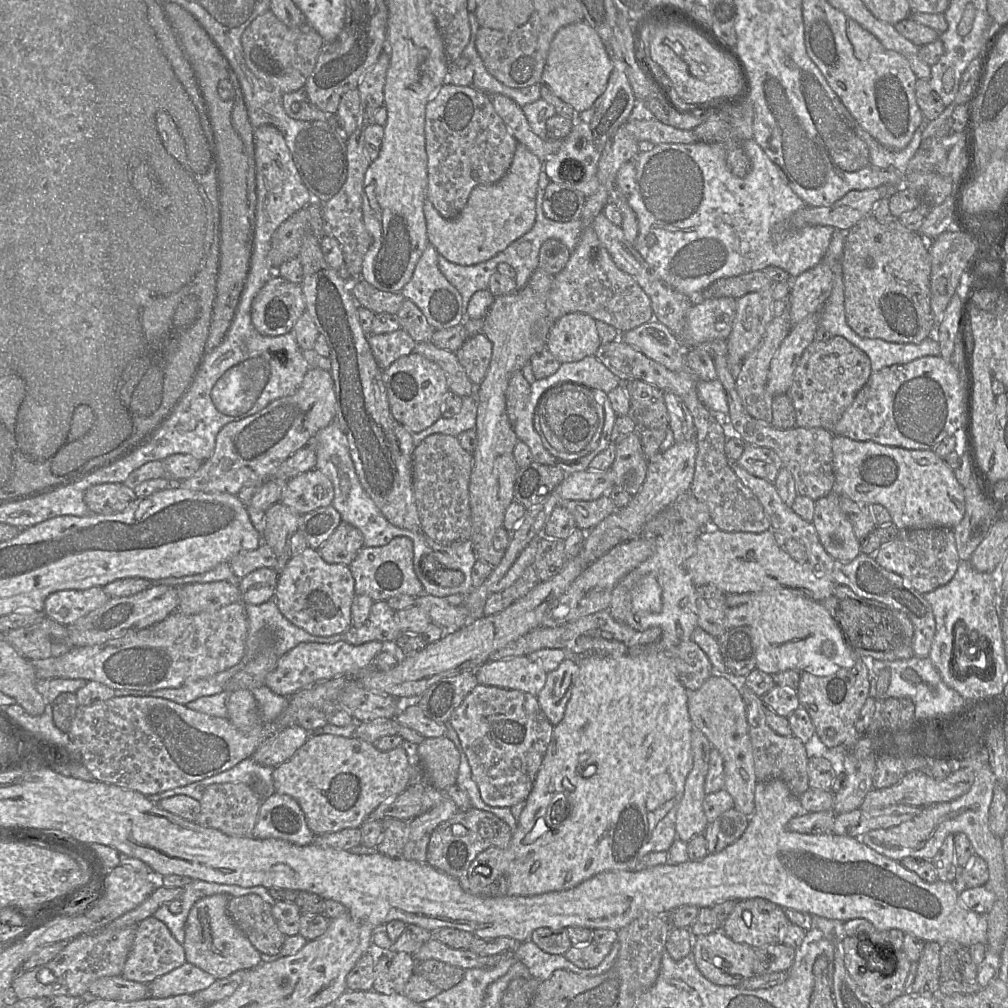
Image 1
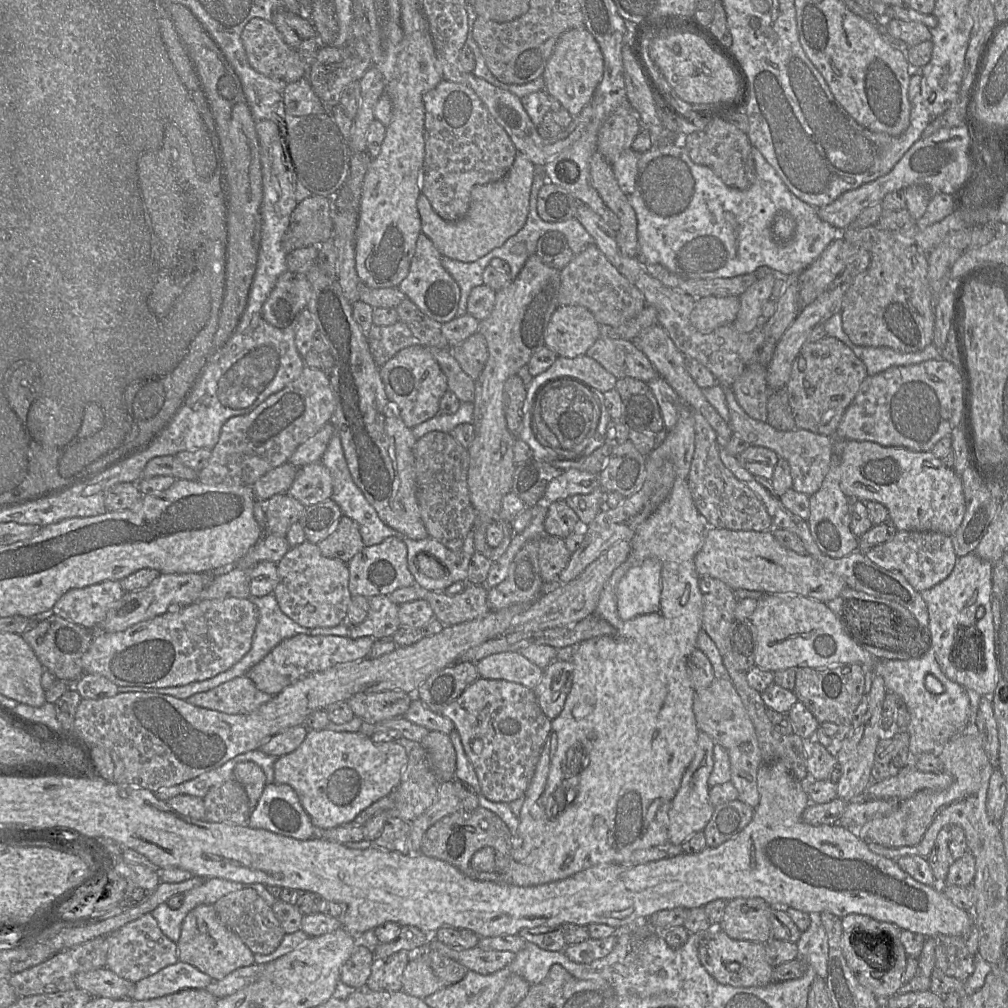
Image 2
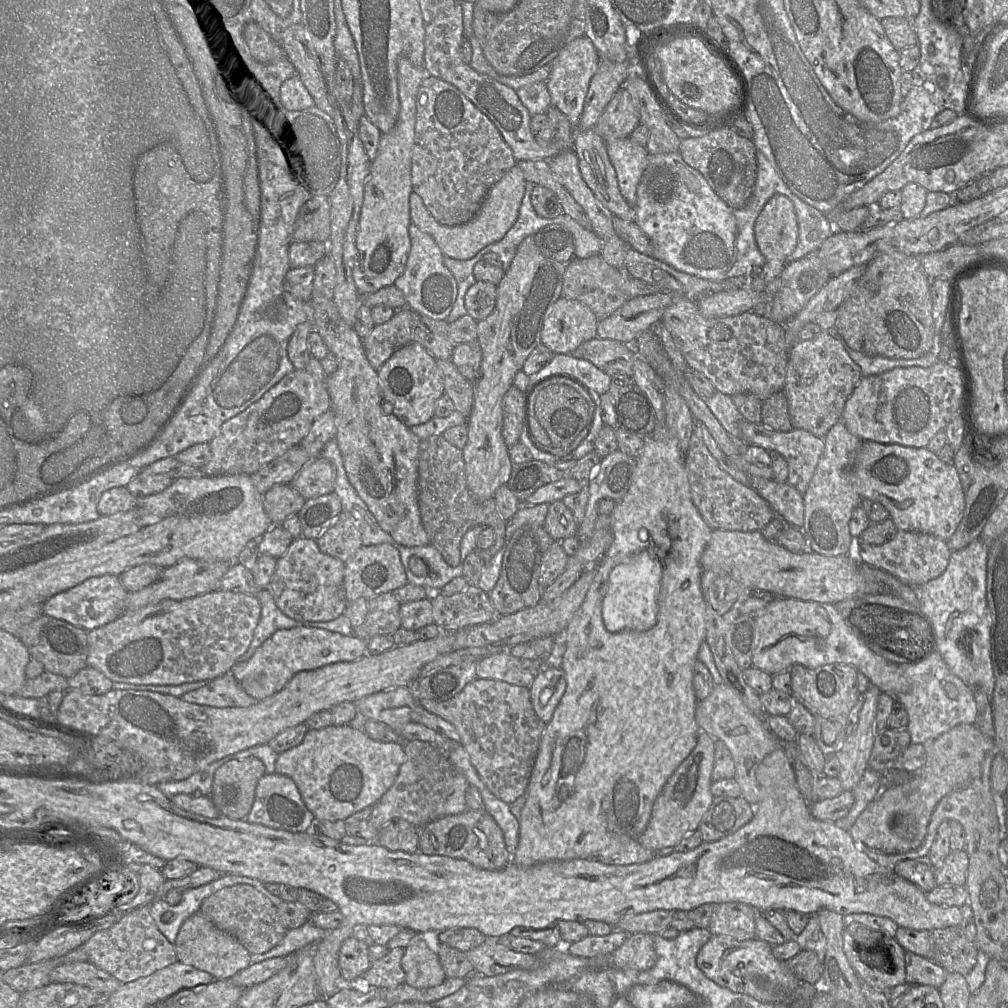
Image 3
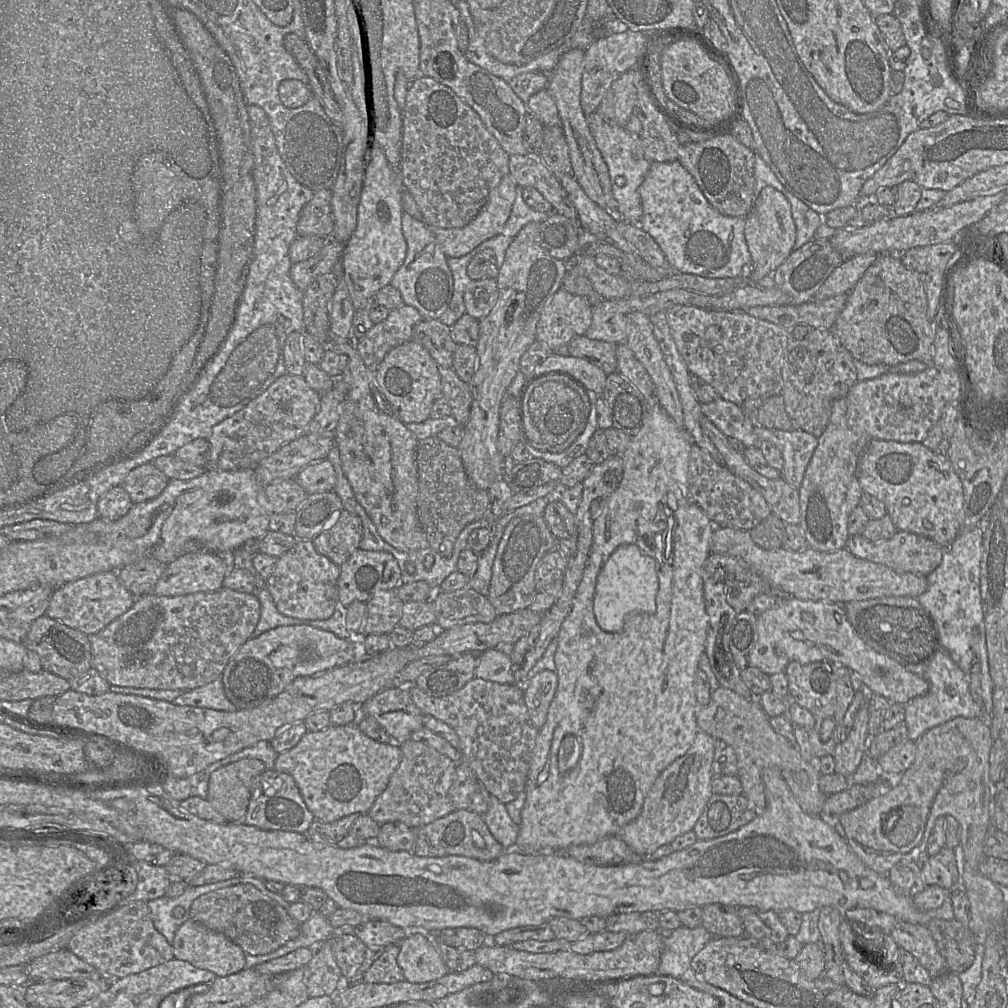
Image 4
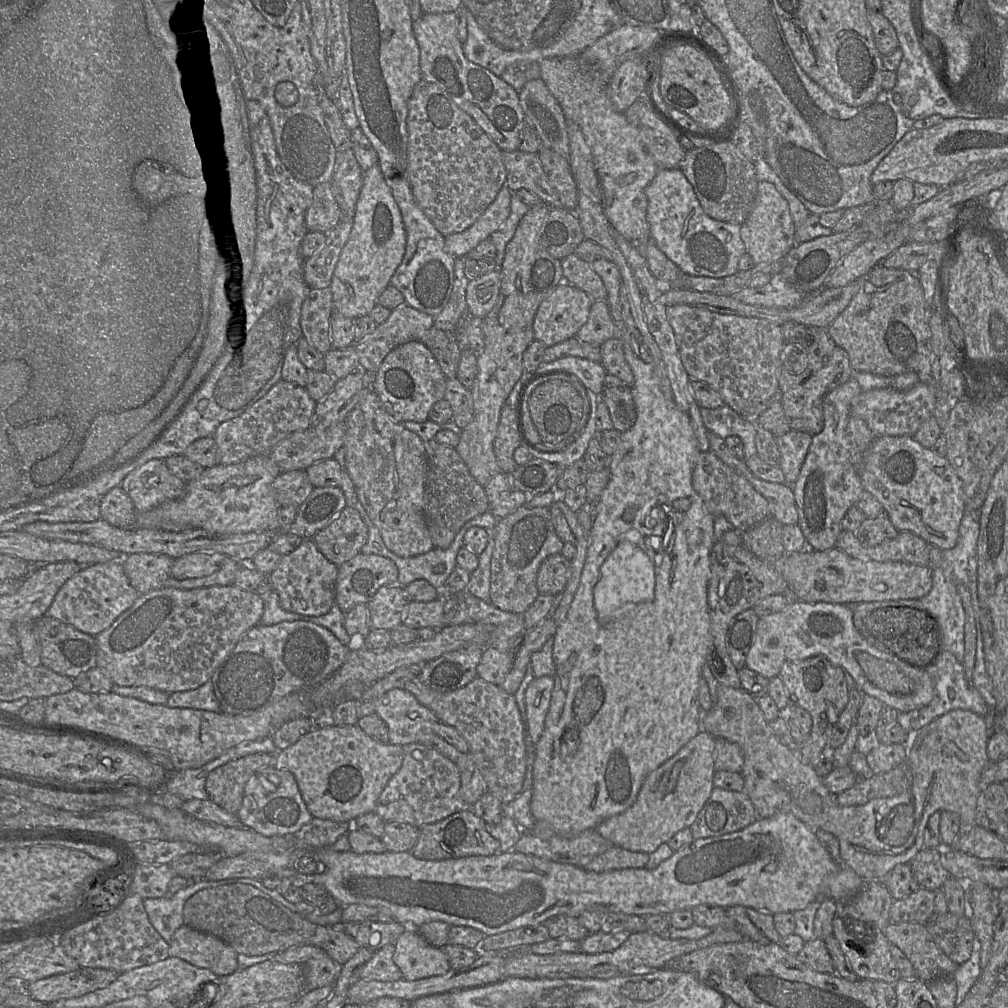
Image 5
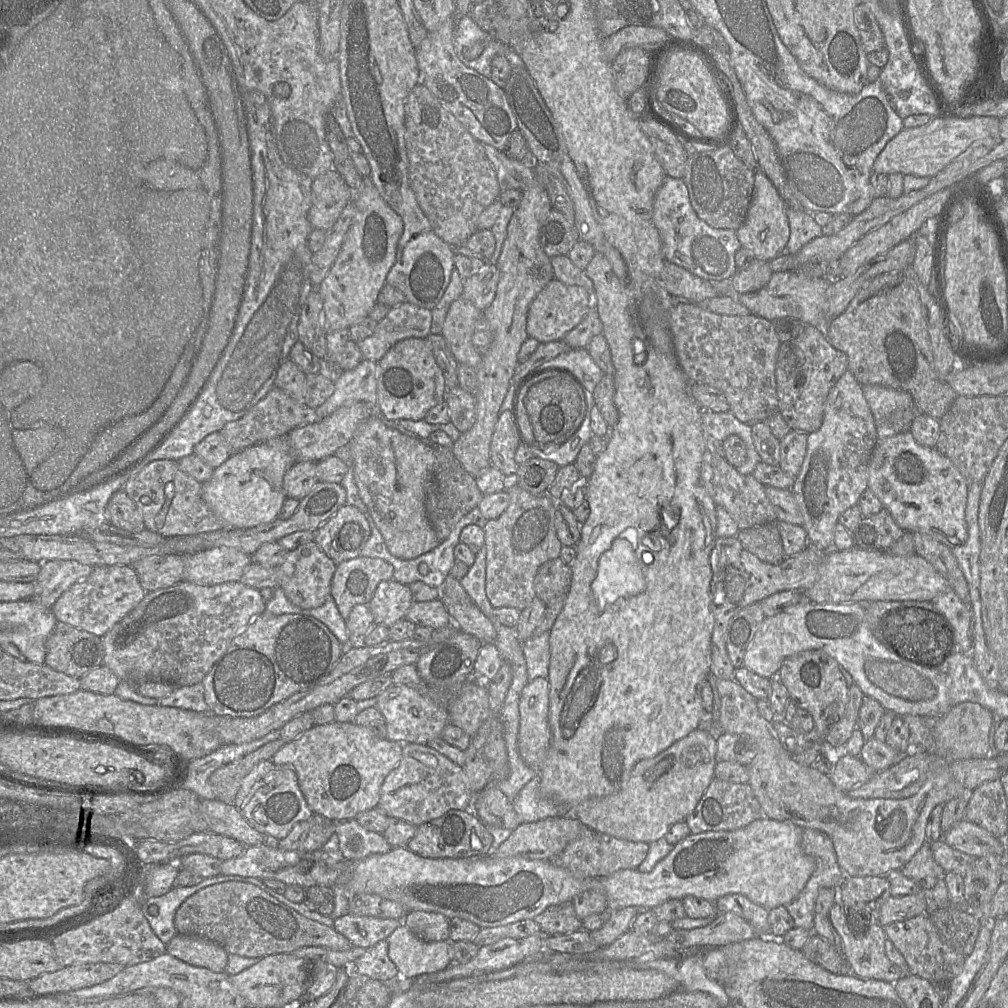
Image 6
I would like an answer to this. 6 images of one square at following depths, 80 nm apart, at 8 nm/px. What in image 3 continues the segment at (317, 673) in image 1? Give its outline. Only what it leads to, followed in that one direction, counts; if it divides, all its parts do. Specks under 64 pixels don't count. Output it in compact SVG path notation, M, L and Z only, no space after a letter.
M296 627L276 631L256 649L249 660L236 663L229 672L242 689L259 702L280 692L300 672L340 662L354 662L364 655L366 640L362 638L317 628Z

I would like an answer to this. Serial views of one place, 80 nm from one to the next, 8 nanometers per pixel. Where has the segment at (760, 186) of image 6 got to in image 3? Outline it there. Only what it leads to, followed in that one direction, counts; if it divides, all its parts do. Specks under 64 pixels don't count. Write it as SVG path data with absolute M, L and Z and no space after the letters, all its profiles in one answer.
M774 195L766 203L755 222L754 235L766 262L761 274L754 279L751 290L764 292L767 284L780 276L798 242L799 228L793 203L784 195Z

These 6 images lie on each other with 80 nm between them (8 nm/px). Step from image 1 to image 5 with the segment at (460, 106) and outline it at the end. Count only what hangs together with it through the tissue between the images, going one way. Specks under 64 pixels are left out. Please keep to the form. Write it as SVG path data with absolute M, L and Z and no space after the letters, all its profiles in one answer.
M421 79L408 100L408 178L413 196L443 235L470 227L493 202L506 180L502 150L463 111L450 93Z

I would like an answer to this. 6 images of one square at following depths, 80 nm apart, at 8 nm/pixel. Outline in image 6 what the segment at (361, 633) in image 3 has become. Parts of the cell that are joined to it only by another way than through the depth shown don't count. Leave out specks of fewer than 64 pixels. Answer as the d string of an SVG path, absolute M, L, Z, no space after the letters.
M391 579L378 584L368 607L375 625L390 627L405 618L414 602L409 586Z

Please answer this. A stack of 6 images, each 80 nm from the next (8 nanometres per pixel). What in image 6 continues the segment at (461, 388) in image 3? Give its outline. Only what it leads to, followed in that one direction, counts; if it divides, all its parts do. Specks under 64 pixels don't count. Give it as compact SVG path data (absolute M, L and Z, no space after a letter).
M459 386L446 390L445 399L452 423L460 433L467 432L476 421L475 397Z

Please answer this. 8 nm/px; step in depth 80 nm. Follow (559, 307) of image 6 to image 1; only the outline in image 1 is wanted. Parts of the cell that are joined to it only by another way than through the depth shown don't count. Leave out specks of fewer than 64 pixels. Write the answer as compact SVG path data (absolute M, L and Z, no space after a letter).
M573 312L552 324L546 350L560 363L571 363L594 356L600 344L595 319L585 313Z

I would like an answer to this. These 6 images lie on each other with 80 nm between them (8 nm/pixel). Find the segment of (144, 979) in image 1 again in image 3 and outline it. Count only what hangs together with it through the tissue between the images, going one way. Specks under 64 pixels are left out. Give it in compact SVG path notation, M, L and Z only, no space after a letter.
M149 906L131 910L111 927L98 931L83 945L88 962L109 973L122 984L151 975L178 961L174 945L157 928Z

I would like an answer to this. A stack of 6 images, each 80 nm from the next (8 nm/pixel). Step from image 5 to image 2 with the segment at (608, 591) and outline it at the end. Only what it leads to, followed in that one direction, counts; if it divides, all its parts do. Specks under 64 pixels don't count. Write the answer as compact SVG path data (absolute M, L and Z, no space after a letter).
M647 558L640 565L630 568L619 581L616 590L617 611L622 621L659 612L661 596L661 564L656 558Z

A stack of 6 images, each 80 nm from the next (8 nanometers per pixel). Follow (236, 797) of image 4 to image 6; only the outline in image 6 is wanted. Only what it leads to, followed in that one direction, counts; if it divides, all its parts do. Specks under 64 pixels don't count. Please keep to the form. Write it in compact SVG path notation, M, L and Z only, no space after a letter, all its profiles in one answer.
M279 738L259 747L242 758L216 769L209 777L216 799L233 804L242 779L262 760L271 760L273 755L285 744Z

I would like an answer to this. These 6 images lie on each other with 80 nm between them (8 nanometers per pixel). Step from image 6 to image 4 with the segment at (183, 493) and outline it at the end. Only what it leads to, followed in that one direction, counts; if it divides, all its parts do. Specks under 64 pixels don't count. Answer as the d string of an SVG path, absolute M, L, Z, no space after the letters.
M147 463L133 469L125 477L121 486L136 504L159 496L169 480L153 463Z

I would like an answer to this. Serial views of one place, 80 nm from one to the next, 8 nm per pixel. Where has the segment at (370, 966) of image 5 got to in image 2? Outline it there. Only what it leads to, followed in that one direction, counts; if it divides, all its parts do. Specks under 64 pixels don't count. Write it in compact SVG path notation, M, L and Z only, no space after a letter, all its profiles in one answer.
M400 950L385 958L375 958L366 987L373 991L401 991L404 969L411 954Z

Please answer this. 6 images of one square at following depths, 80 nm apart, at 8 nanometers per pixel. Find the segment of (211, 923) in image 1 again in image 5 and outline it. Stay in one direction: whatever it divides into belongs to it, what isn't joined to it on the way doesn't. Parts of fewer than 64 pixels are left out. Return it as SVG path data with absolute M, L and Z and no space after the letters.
M182 925L168 944L170 956L183 959L198 968L208 969L219 977L238 970L238 953L211 934Z

